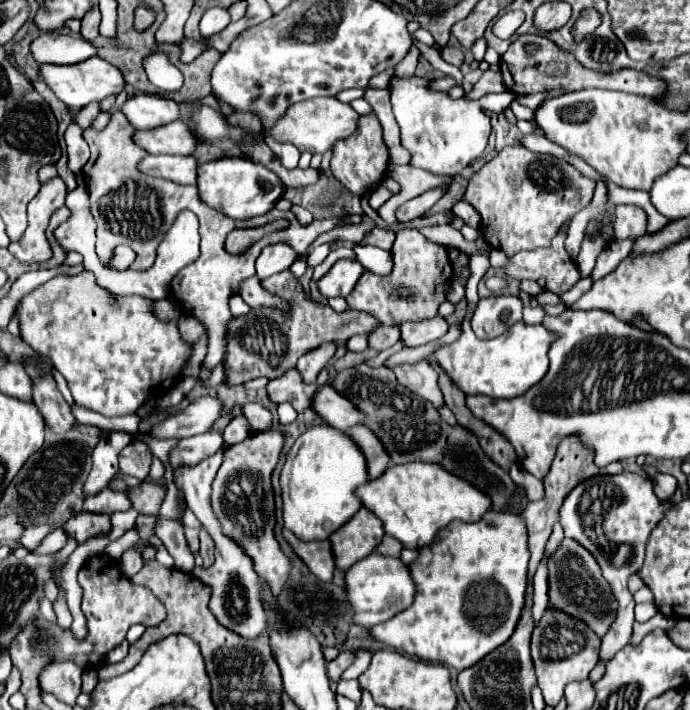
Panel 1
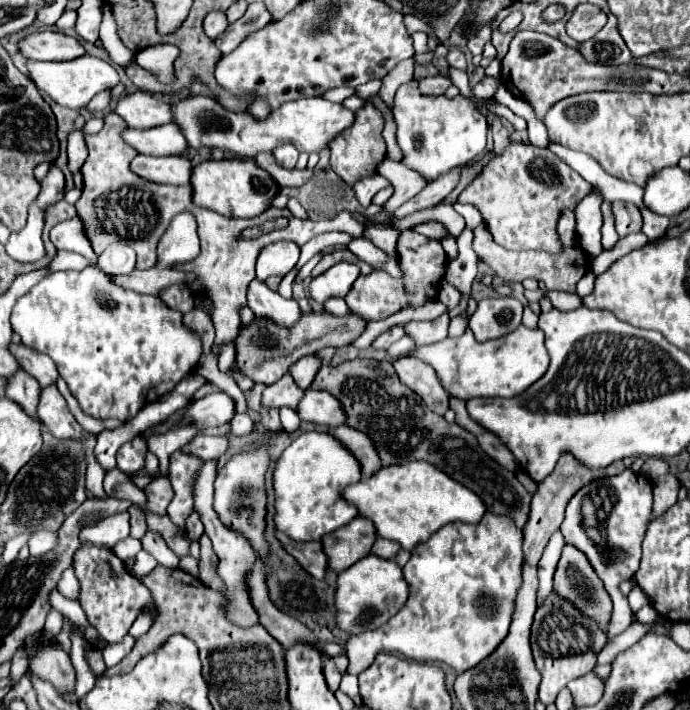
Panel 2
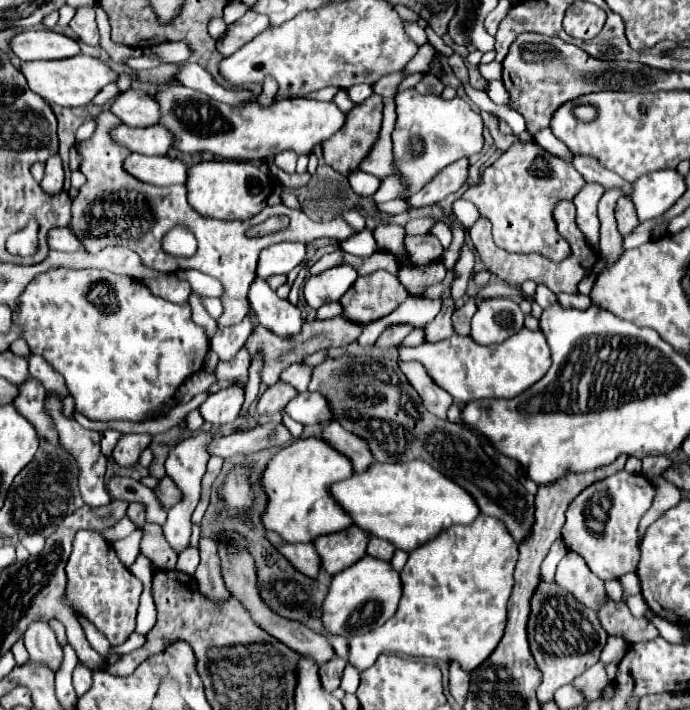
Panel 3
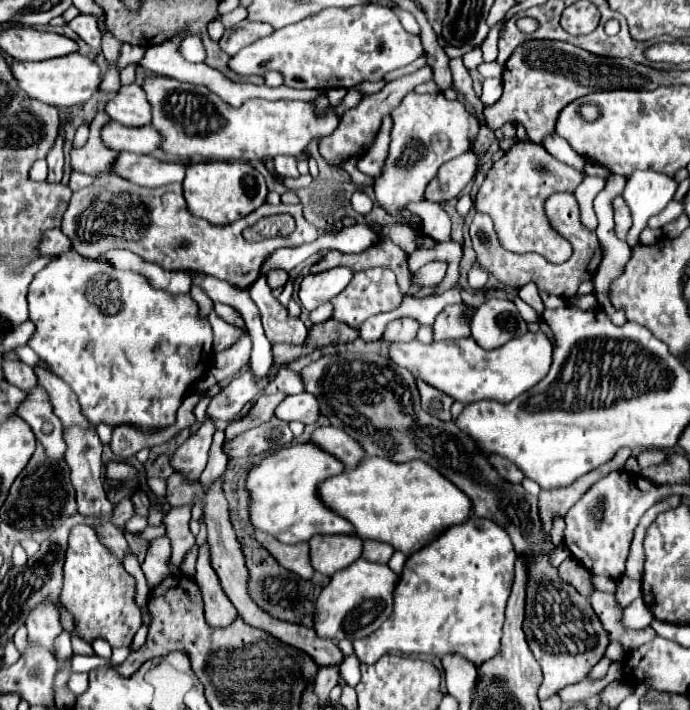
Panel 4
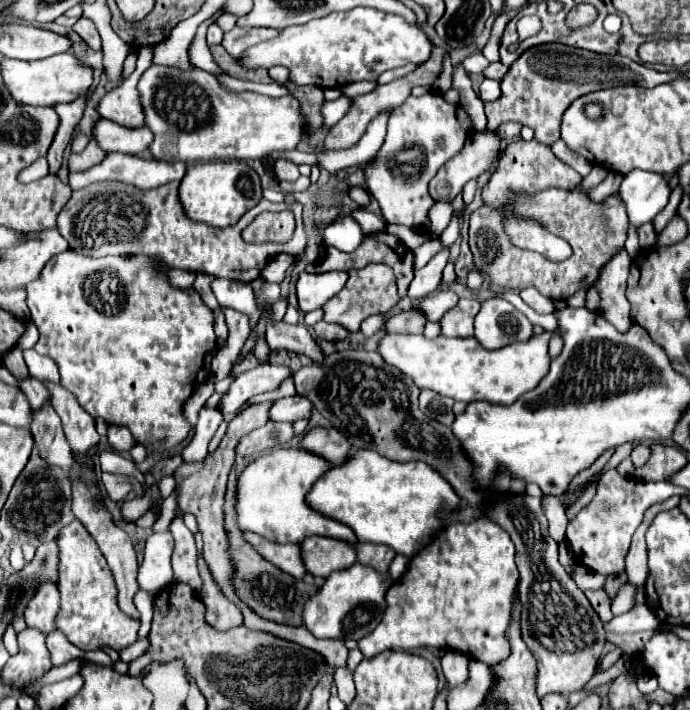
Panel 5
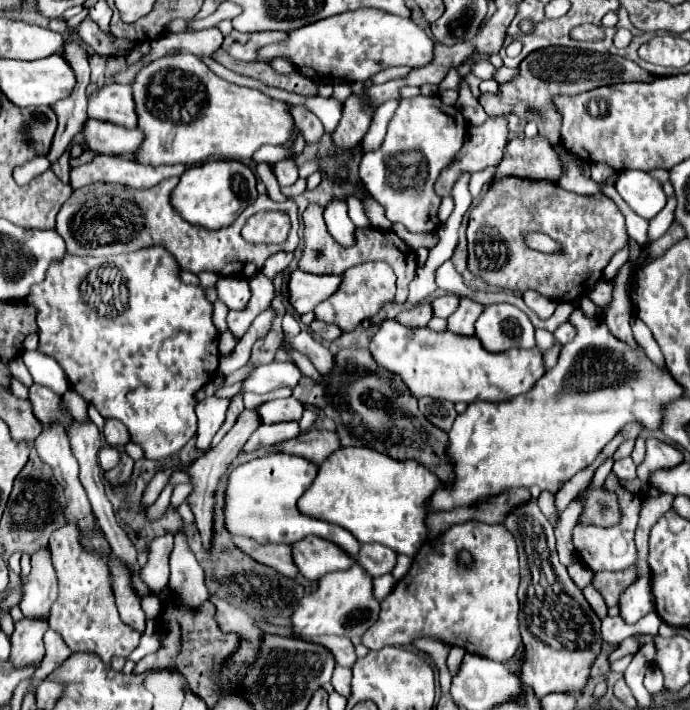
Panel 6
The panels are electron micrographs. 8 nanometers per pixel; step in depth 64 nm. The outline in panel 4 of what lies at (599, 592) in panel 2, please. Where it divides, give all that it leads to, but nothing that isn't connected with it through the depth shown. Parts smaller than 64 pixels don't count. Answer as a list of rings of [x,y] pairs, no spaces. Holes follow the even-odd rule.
[[[568,556],[560,566],[558,566],[558,576],[562,582],[574,586],[582,596],[590,596],[594,592],[592,586],[592,574],[572,556]]]

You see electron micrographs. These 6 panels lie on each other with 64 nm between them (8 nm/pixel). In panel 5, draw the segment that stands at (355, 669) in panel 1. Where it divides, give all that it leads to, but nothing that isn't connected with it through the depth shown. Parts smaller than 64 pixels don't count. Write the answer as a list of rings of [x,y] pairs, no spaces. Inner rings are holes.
[[[486,518],[452,522],[410,560],[406,574],[392,584],[384,620],[374,634],[358,640],[358,648],[368,660],[384,650],[442,648],[464,652],[486,664],[500,662],[510,650],[506,626],[516,584],[514,544],[506,530]]]

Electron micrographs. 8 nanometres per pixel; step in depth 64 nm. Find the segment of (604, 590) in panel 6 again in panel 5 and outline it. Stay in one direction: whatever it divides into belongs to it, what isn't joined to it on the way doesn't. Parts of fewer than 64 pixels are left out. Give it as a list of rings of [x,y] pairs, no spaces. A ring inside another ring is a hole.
[[[618,574],[618,576],[608,576],[606,578],[606,592],[608,592],[608,596],[610,598],[614,598],[616,596],[616,592],[618,592],[618,588],[624,584],[628,580],[628,576],[626,574]]]

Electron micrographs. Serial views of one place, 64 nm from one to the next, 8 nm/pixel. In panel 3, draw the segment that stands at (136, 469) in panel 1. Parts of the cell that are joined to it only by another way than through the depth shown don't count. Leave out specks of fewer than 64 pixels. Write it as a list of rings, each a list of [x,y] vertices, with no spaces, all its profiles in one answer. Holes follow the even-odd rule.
[[[126,434],[114,448],[112,458],[116,460],[118,466],[130,468],[138,464],[138,458],[144,448],[150,445],[150,434]]]

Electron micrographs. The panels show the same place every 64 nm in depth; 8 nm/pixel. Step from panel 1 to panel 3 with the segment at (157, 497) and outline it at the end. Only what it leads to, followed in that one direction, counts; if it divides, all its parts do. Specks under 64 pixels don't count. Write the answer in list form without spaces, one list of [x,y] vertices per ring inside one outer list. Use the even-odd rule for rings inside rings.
[[[166,476],[158,480],[158,486],[154,488],[154,494],[158,496],[158,500],[160,500],[160,504],[162,504],[164,510],[168,510],[182,496],[182,492],[178,492],[178,488],[174,486],[174,482],[170,482],[170,478],[166,478]]]

